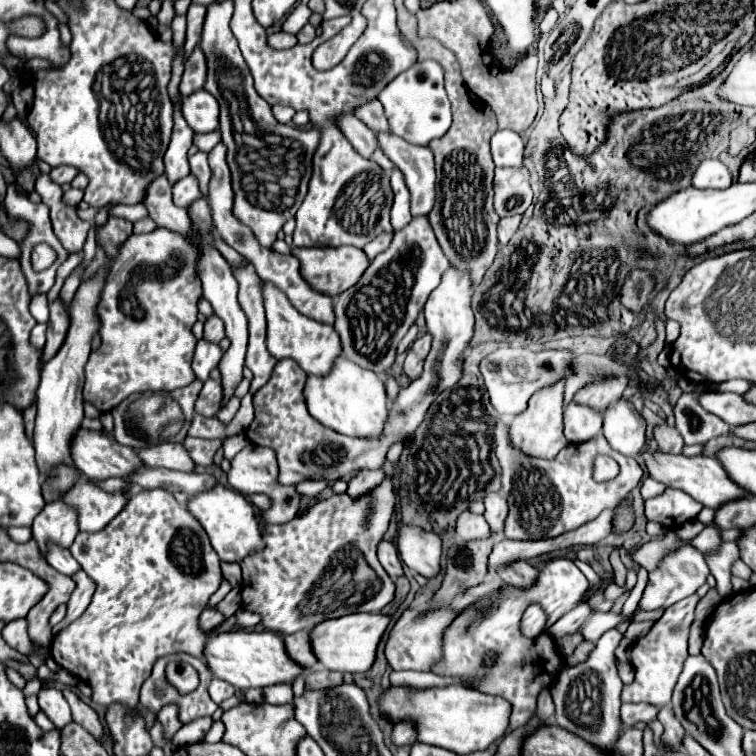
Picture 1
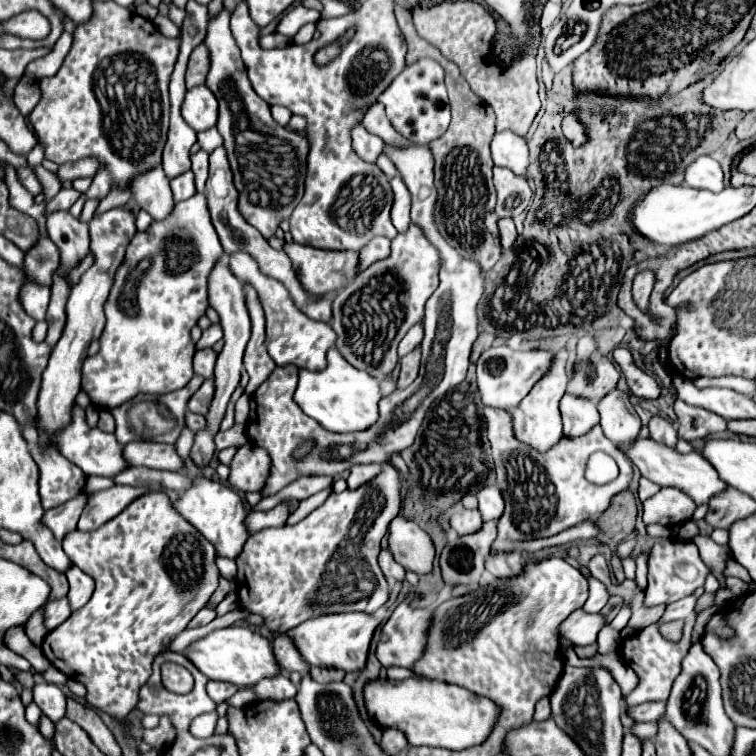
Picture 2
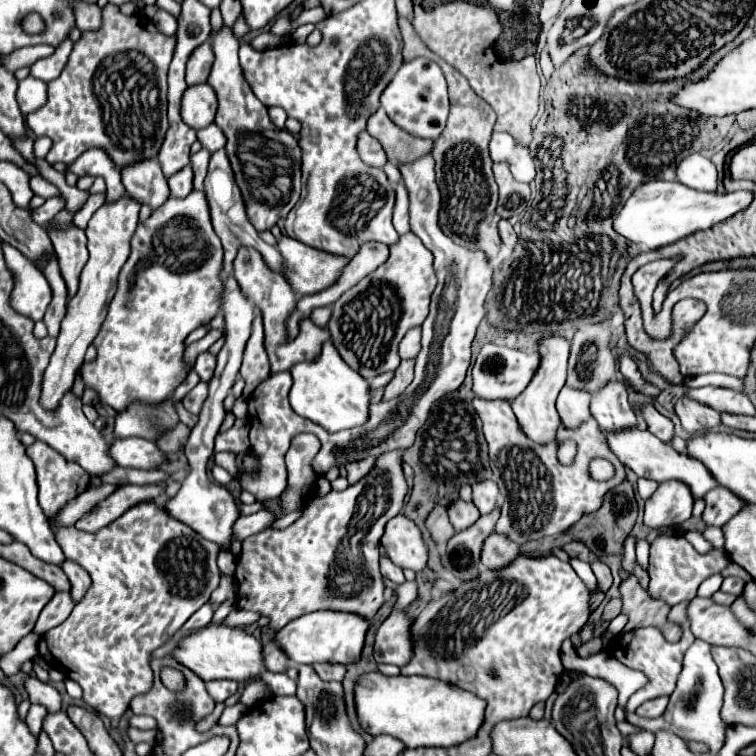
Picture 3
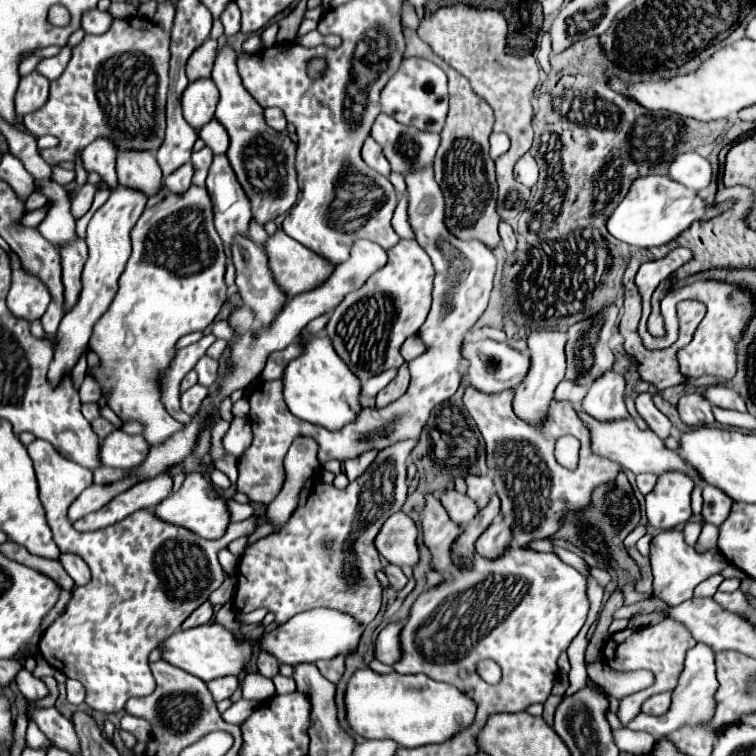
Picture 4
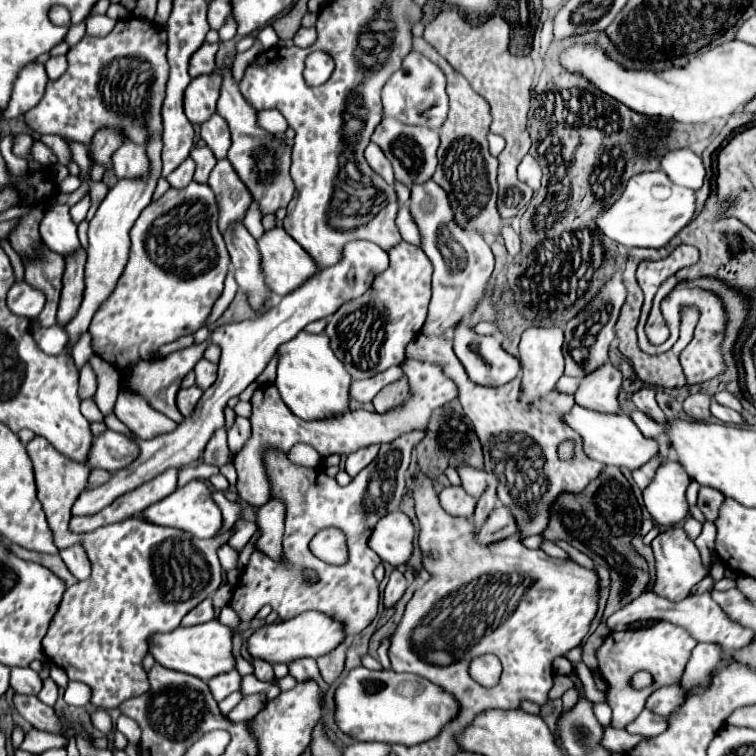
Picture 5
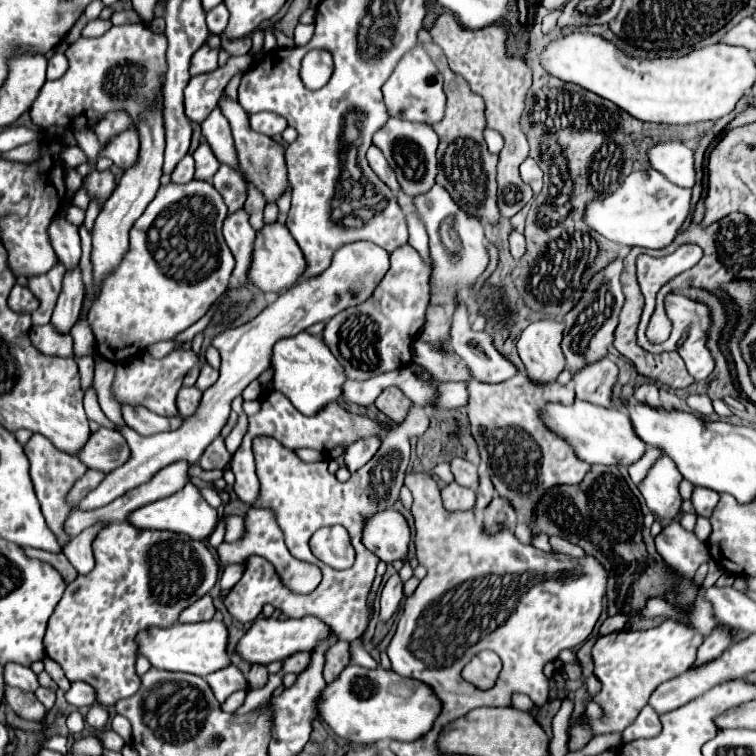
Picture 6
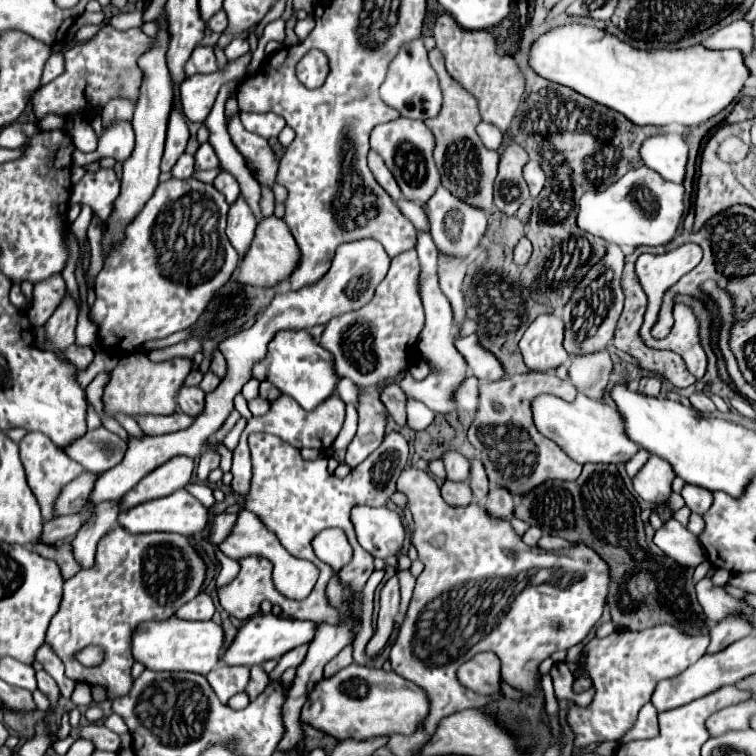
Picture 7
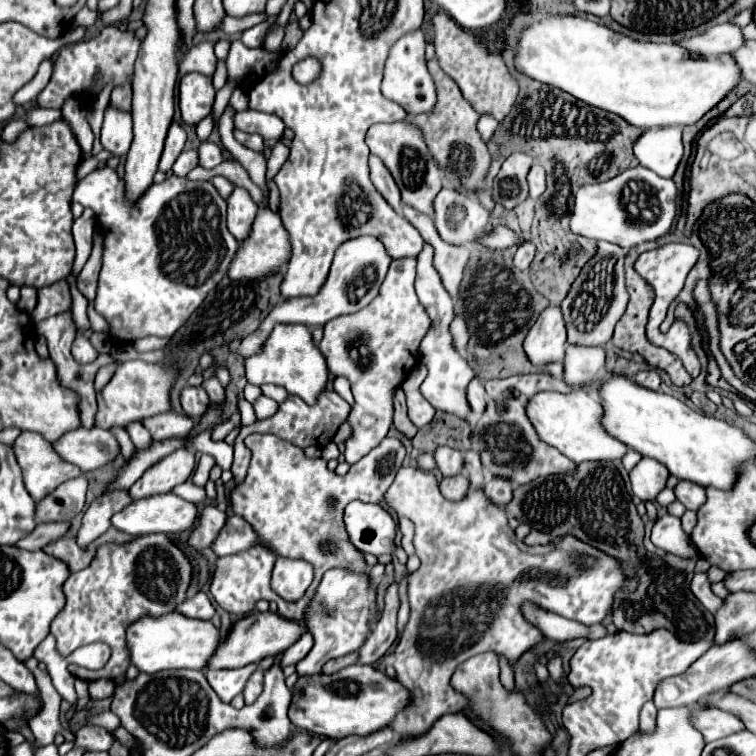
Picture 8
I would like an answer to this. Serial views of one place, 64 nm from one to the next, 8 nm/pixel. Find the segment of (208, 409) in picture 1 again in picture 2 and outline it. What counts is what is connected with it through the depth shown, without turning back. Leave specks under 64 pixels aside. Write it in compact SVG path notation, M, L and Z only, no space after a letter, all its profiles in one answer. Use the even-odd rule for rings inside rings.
M204 380L202 386L188 400L188 410L194 414L206 414L208 406L210 406L212 392L214 392L214 380Z

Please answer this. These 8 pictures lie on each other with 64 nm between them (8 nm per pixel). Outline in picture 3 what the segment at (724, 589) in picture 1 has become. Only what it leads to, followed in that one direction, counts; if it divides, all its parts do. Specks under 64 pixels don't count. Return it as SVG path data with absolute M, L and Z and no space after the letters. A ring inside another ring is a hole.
M690 530L690 532L686 532L684 536L686 536L686 540L688 540L688 542L698 550L698 552L702 552L702 554L710 552L710 548L712 548L712 546L702 538L702 534L700 534L698 530Z

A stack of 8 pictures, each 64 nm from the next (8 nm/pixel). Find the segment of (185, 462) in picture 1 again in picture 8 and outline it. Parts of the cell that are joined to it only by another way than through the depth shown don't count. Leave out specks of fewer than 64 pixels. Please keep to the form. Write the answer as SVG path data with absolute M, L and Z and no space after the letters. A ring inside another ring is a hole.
M82 426L62 434L52 442L52 448L62 460L76 464L82 472L96 470L120 454L118 440L112 432L102 428L86 430Z

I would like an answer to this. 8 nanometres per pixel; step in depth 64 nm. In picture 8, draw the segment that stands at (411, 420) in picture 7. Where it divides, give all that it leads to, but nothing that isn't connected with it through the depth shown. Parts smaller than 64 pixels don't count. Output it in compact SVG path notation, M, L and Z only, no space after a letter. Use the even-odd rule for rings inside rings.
M418 364L402 384L402 390L408 400L408 416L412 416L416 426L426 426L434 418L434 408L432 404L422 396L420 384L426 378L426 366Z

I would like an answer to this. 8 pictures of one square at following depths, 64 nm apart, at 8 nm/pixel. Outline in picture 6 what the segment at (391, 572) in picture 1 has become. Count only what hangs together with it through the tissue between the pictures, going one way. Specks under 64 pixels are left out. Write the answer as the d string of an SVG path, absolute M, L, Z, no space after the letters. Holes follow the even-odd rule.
M394 574L388 578L380 594L380 622L388 622L396 614L402 596L402 580L398 574Z

